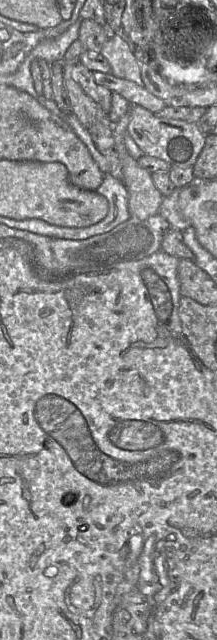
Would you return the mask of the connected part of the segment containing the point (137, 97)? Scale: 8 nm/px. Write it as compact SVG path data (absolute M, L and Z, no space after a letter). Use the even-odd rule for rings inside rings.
M93 72L93 77L98 85L108 88L112 93L117 93L131 105L141 106L153 114L167 107L166 103L149 92L144 86L117 78L112 74Z

